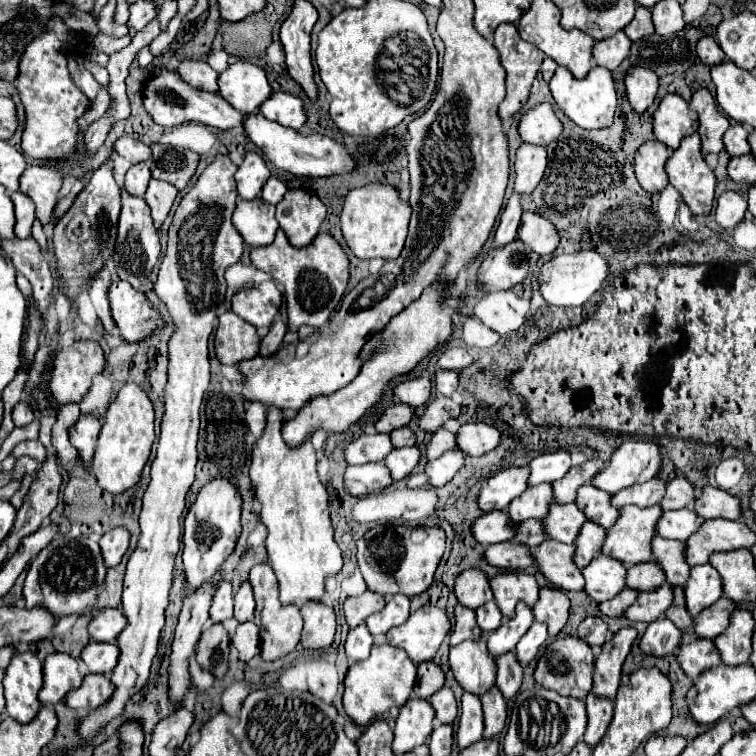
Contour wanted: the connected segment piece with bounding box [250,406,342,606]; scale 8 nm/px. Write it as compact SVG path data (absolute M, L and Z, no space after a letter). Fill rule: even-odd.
M270 406L264 434L256 440L252 450L250 478L252 484L256 486L256 498L262 502L260 520L268 528L268 538L266 538L268 564L274 568L274 574L280 584L280 602L302 606L308 600L322 600L324 580L332 574L338 574L342 568L342 552L334 542L334 530L328 512L328 494L316 474L316 462L318 462L316 450L312 448L310 438L296 448L288 446L282 438L282 424L284 424L284 412Z

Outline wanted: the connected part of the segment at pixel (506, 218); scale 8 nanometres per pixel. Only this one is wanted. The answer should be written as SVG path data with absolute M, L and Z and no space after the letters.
M514 194L508 202L508 206L502 210L502 220L498 224L498 230L494 234L494 246L506 246L514 240L516 230L520 226L520 216L522 216L522 208L520 208L520 194Z

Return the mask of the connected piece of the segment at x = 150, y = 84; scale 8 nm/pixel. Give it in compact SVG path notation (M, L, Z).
M168 68L156 70L152 74L152 78L146 82L144 106L156 124L168 126L168 128L180 126L184 122L202 122L202 124L214 126L218 130L232 130L232 128L242 128L242 122L244 122L244 116L240 112L236 112L224 98L220 98L218 94L210 94L210 92L192 88L182 78L178 78L176 72L168 70Z

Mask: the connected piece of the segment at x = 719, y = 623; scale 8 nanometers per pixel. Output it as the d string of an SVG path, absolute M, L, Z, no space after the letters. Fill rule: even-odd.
M722 596L720 600L716 600L716 604L712 604L712 608L704 608L704 612L700 612L700 616L692 618L694 626L692 632L684 632L686 636L700 636L700 638L716 638L720 632L724 632L728 628L728 620L730 614L734 610L734 602L728 600L726 596Z

